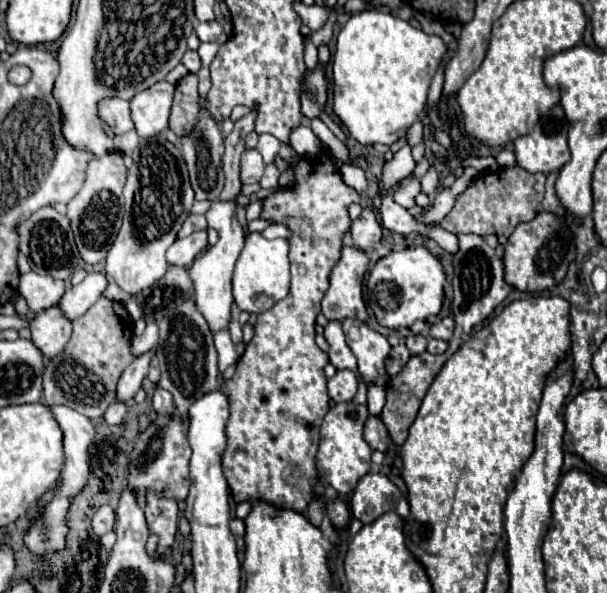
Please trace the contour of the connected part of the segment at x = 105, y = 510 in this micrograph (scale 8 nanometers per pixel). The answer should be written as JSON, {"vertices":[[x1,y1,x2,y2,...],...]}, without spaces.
{"vertices":[[101,505,97,509,97,513,93,515,93,531,95,535,103,535,107,531,111,531,115,525,115,511,109,505]]}

